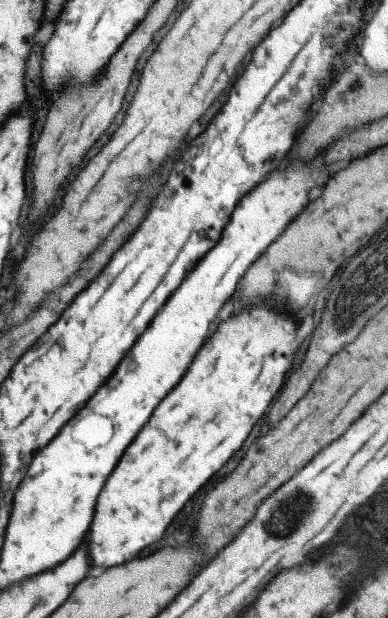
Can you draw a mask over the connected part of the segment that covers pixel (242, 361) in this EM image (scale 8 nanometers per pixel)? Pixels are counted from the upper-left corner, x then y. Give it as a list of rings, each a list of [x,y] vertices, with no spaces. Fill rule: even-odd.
[[[262,302],[240,310],[217,325],[195,353],[180,381],[154,408],[151,417],[128,445],[124,457],[120,457],[116,469],[110,472],[110,481],[104,482],[86,533],[88,537],[84,537],[94,567],[120,565],[146,545],[158,541],[182,505],[230,459],[234,451],[242,447],[252,425],[276,397],[284,375],[290,369],[294,349],[298,347],[298,327],[300,325],[292,321],[290,315],[272,311]]]

